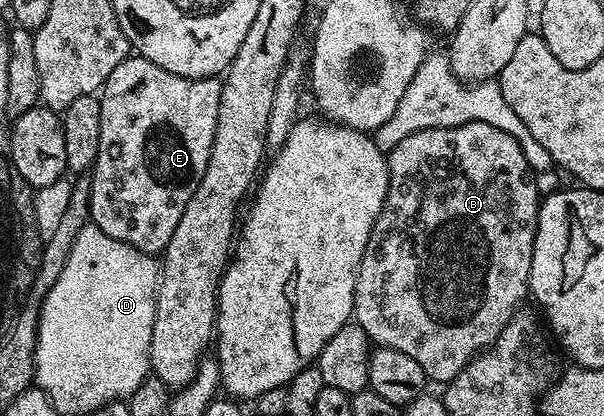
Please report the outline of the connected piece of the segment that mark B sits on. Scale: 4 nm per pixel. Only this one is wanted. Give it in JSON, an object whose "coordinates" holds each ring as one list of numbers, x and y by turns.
{"coordinates":[[473,121,456,127,441,129,421,129,421,133,413,133,405,137,401,145,397,145,387,155,389,169,389,193,385,197,385,205,371,226,371,236,365,245,365,253,361,257,359,272,355,278,355,310,354,322,367,334,372,344,389,349,397,349,406,353,421,365,428,380,439,382,439,385,450,383,469,361,481,351,486,351,497,341,501,329,509,325,509,321,524,306,523,298,529,295,529,273,533,261,533,241,537,229,537,217,541,202,541,190,535,184,536,176,531,166,525,161,525,153,521,153,521,145,509,137,509,133,501,133,501,129,493,129,493,125,485,125,481,121]]}

